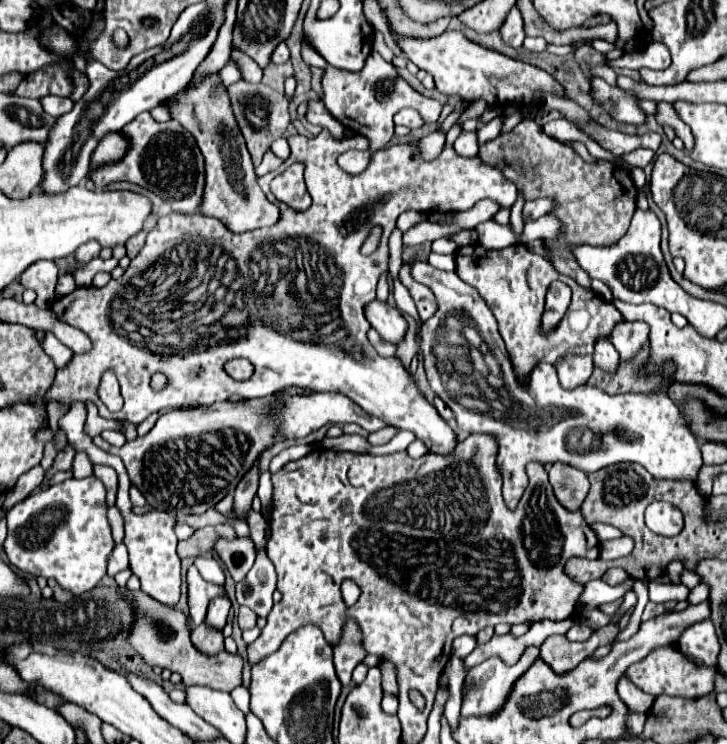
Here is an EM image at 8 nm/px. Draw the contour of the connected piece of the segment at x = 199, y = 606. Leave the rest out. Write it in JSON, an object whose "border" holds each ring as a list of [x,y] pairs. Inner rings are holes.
{"border":[[[194,566],[188,568],[186,572],[186,580],[188,580],[188,606],[190,606],[190,616],[194,626],[200,626],[204,622],[204,614],[208,608],[208,602],[216,596],[224,596],[226,590],[224,586],[216,586],[206,582],[198,570]]]}

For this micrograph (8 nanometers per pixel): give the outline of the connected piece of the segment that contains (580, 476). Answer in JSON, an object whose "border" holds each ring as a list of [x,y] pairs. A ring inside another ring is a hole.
{"border":[[[556,462],[548,470],[548,476],[550,476],[550,484],[554,488],[554,496],[558,498],[558,502],[572,512],[580,510],[580,506],[586,500],[586,494],[590,490],[588,476],[582,470],[570,468],[562,462]]]}

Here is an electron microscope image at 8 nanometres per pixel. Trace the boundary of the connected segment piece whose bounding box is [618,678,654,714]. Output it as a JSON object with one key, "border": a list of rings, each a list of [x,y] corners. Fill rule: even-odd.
{"border":[[[624,678],[618,682],[618,694],[624,700],[624,704],[630,708],[630,712],[646,714],[654,704],[654,696],[642,692],[630,680],[624,680]]]}

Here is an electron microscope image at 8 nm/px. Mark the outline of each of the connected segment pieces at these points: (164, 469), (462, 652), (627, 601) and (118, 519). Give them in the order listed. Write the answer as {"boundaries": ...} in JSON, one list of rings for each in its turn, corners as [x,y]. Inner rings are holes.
{"boundaries":[[[[326,392],[326,394],[308,394],[296,398],[282,398],[280,406],[272,410],[266,398],[244,400],[244,402],[214,402],[210,406],[198,406],[188,410],[172,410],[158,418],[154,428],[146,436],[136,436],[128,440],[124,446],[114,448],[104,442],[100,436],[94,438],[94,444],[108,454],[116,454],[124,460],[130,482],[144,494],[146,502],[156,508],[170,512],[172,516],[188,516],[188,514],[204,514],[208,508],[214,508],[226,494],[234,492],[236,484],[250,470],[262,450],[270,444],[276,444],[284,438],[302,438],[310,432],[316,432],[324,424],[346,424],[354,422],[368,432],[376,432],[386,424],[374,416],[368,416],[358,404],[350,402],[344,394]]],[[[461,635],[454,638],[454,642],[452,642],[452,655],[466,658],[474,648],[476,648],[476,638],[471,635]]],[[[633,590],[628,591],[623,598],[623,602],[621,604],[619,611],[616,613],[615,616],[611,617],[611,622],[617,623],[622,613],[633,608],[636,605],[636,603],[637,603],[636,593]]],[[[108,508],[108,520],[110,520],[110,528],[112,528],[112,536],[116,542],[122,542],[124,538],[124,522],[122,522],[122,514],[118,508]]]]}

